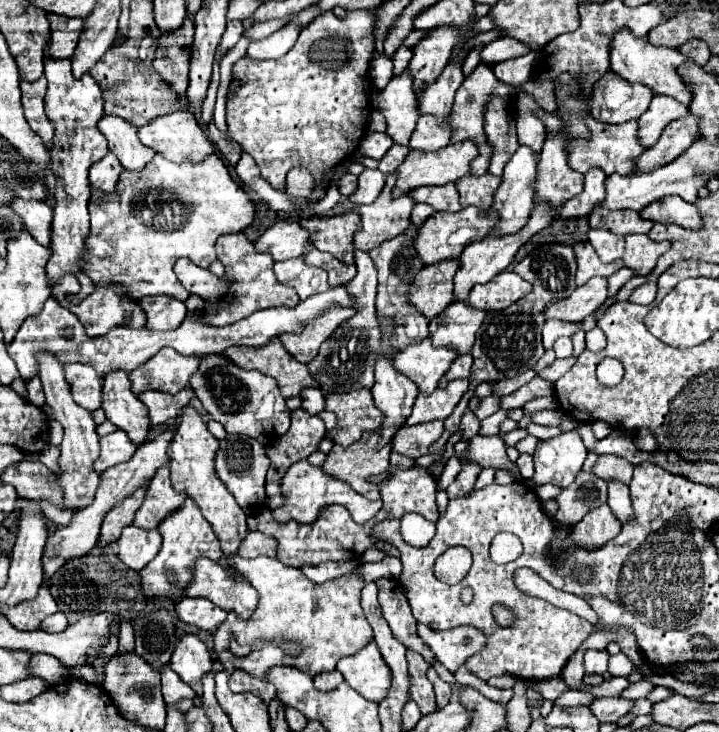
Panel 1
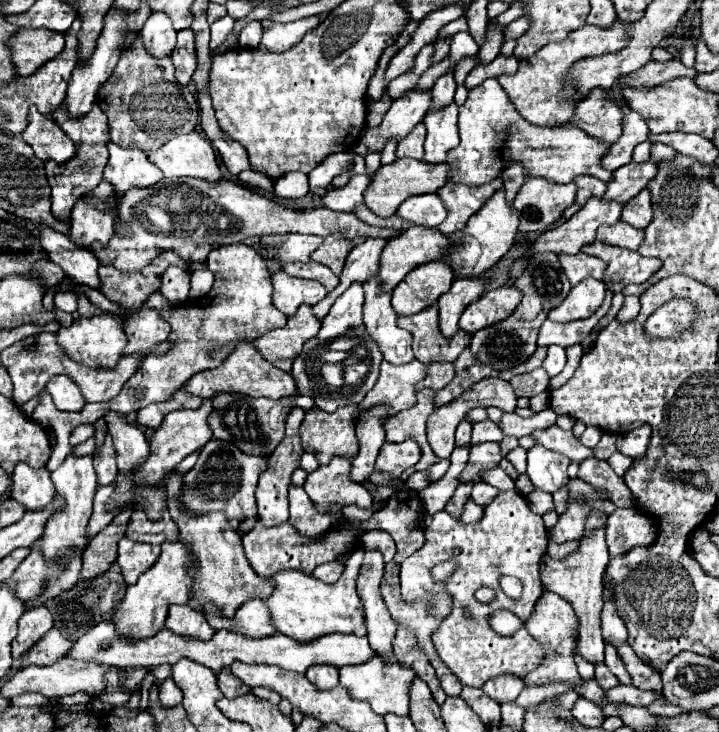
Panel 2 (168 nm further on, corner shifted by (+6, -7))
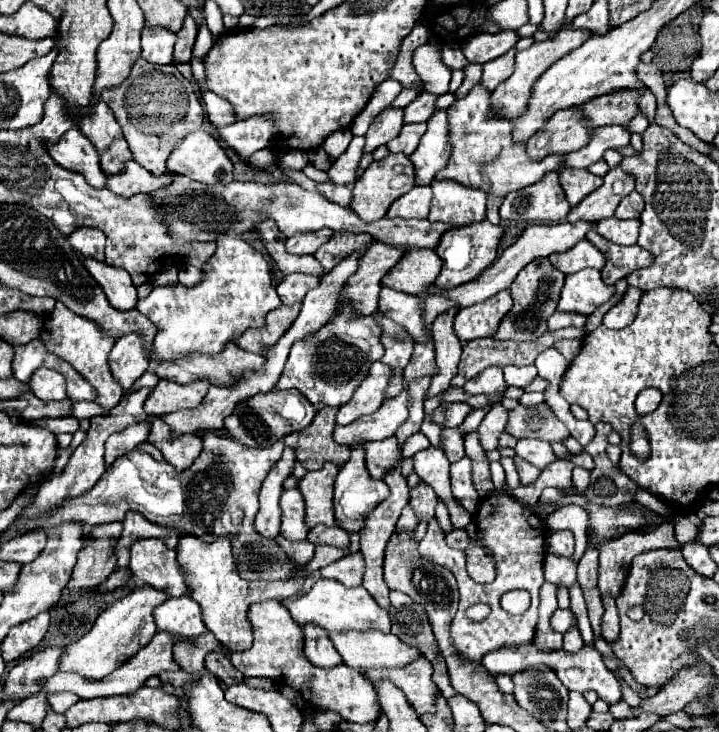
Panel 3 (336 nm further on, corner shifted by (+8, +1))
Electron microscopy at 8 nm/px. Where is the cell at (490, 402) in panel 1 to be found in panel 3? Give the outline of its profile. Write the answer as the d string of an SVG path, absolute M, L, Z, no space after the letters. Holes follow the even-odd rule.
M458 428L442 430L442 450L450 462L458 462L464 456L464 440Z

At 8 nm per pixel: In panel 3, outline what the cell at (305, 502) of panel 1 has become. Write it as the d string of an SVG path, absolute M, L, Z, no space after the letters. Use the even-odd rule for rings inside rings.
M298 488L284 490L280 498L282 508L282 526L280 534L286 540L306 540L308 526L304 524L304 498Z

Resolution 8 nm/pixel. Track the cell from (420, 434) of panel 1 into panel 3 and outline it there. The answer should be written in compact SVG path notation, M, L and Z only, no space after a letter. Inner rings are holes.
M396 438L382 442L364 442L366 444L366 470L370 476L380 480L400 458L400 446Z

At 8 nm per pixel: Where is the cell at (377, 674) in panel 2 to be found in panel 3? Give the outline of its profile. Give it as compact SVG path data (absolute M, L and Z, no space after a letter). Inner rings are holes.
M418 658L406 668L366 668L362 674L374 682L386 678L392 680L406 694L418 716L436 712L436 698L440 690L432 680L432 664L426 658Z

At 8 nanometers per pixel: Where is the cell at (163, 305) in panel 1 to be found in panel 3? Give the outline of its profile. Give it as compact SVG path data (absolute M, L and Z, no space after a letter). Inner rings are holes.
M126 334L116 340L108 358L110 372L124 390L132 388L134 380L138 380L148 368L148 358L144 354L142 338L138 334Z

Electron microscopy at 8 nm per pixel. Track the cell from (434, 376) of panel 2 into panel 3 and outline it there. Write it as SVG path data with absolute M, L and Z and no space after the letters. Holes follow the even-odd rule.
M414 344L414 356L404 368L404 380L410 382L422 376L434 376L436 370L438 368L434 362L434 344Z

